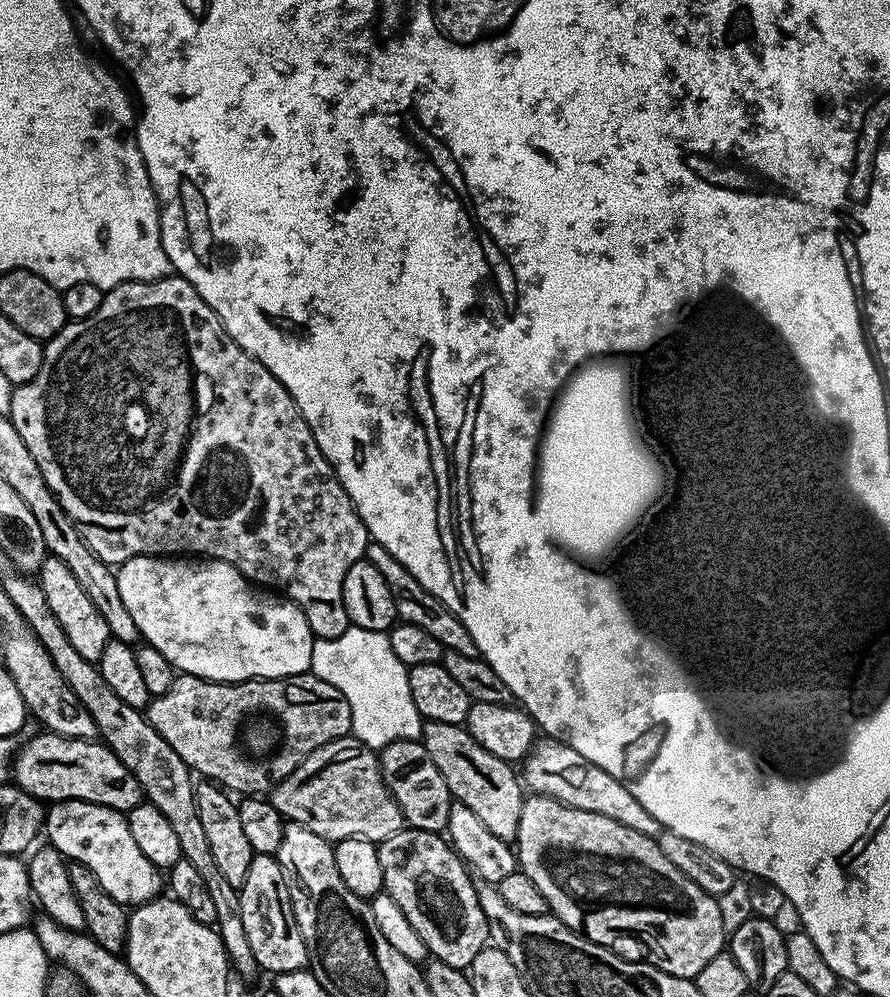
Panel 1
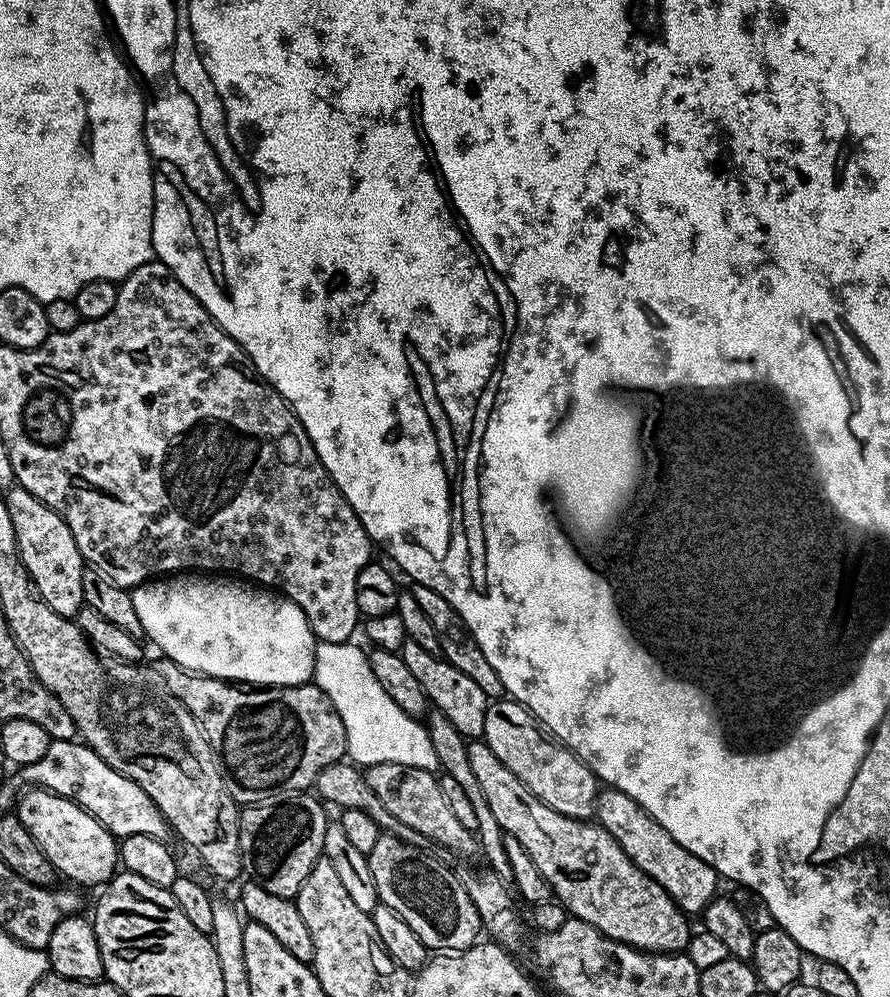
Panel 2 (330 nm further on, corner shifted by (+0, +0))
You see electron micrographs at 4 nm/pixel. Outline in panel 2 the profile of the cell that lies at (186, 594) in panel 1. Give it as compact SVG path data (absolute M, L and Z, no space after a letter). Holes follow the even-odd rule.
M172 574L167 578L153 578L131 589L134 610L142 622L145 637L153 640L161 648L163 655L176 664L187 668L189 672L201 672L203 676L216 676L219 680L243 682L248 686L283 686L285 684L307 684L313 679L316 670L316 635L306 622L306 614L292 600L283 594L277 594L263 586L245 582L240 578L229 578L224 574Z

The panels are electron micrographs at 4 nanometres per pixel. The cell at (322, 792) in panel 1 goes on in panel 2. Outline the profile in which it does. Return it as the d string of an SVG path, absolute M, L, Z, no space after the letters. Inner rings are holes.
M382 762L367 765L364 780L378 794L382 806L390 810L398 822L410 826L410 830L418 830L425 841L441 844L452 852L477 851L478 845L473 832L466 830L454 810L450 810L450 802L446 802L446 794L442 794L442 786L436 772L427 772L418 766L402 766L398 762Z

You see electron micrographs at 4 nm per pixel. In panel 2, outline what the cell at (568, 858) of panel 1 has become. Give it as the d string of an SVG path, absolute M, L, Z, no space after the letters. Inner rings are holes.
M473 739L468 745L468 753L474 778L478 778L478 787L482 789L486 802L490 802L490 810L494 818L498 818L498 826L505 836L518 838L522 850L526 850L526 854L530 854L534 861L534 866L542 870L542 878L546 878L551 886L553 897L568 909L569 917L594 926L611 940L653 954L680 954L687 949L684 947L692 936L688 929L689 917L670 898L670 894L666 894L666 890L662 890L662 886L654 882L654 878L650 878L645 872L638 870L634 862L630 862L626 850L622 850L622 846L618 846L618 842L610 838L603 826L591 819L579 820L558 814L558 810L546 806L546 802L538 799L518 777L510 774L506 766L502 766L502 762L498 762L498 754L494 754L494 750L490 750L483 739Z

